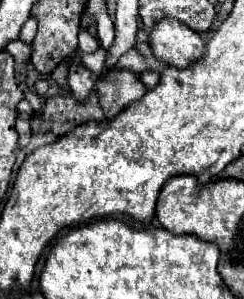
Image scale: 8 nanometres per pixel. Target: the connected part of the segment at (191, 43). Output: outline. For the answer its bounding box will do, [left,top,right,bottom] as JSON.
[148,18,206,70]

